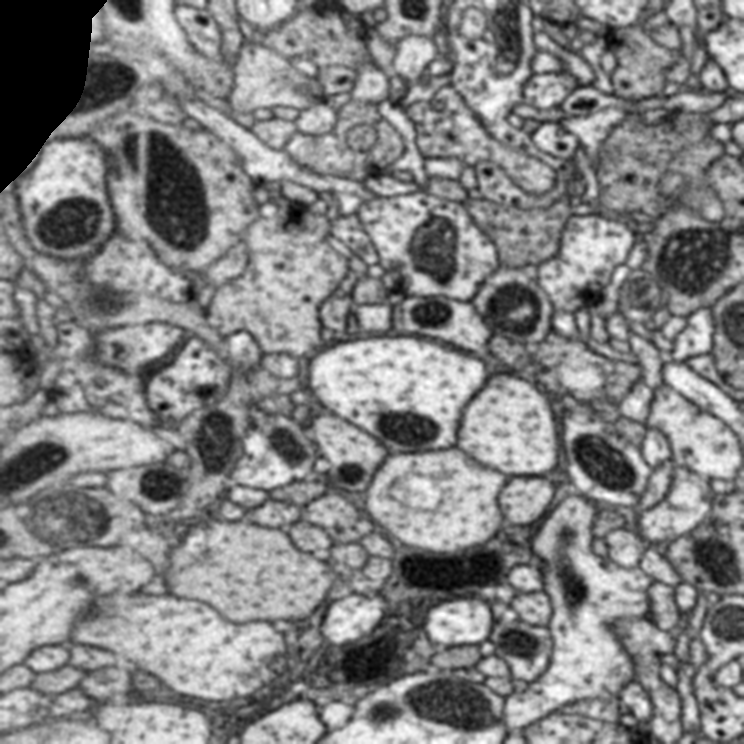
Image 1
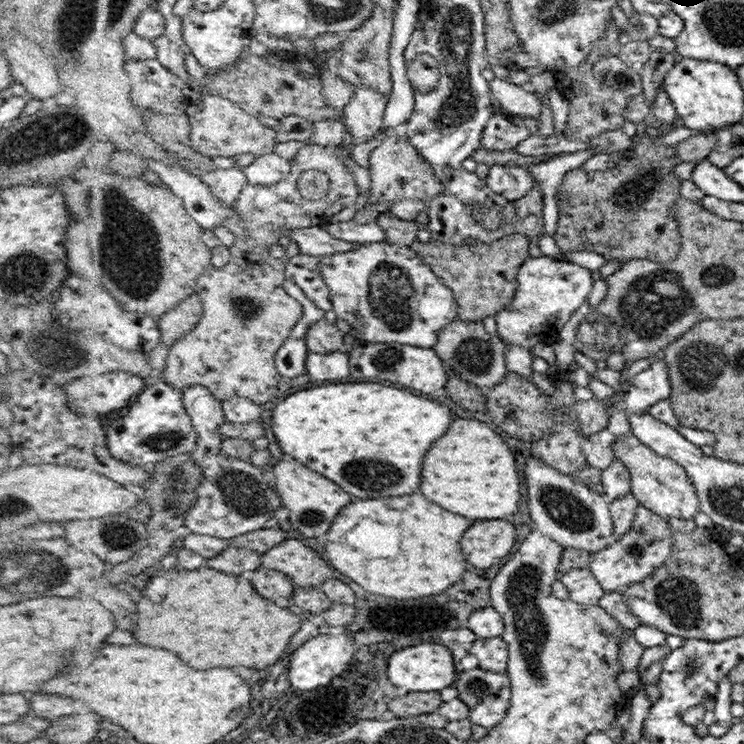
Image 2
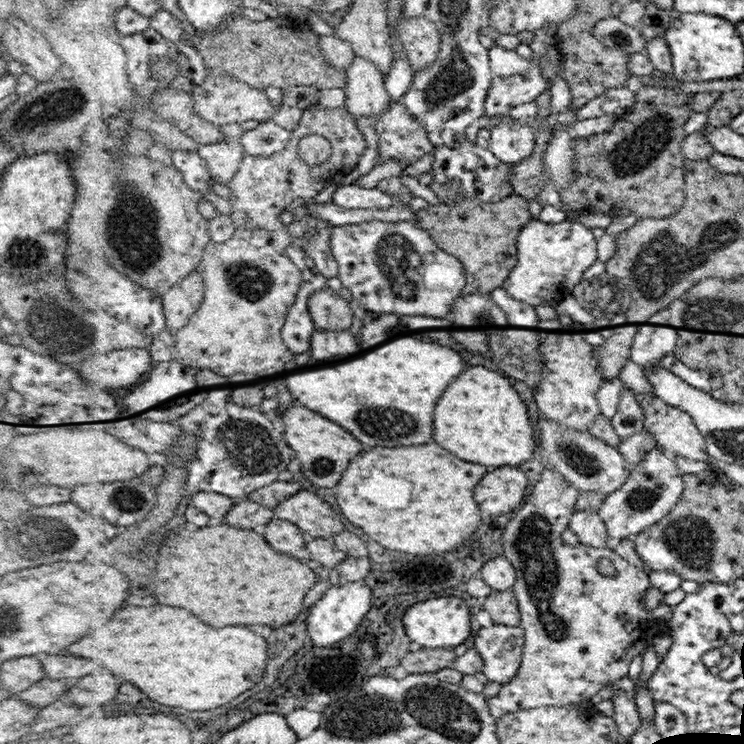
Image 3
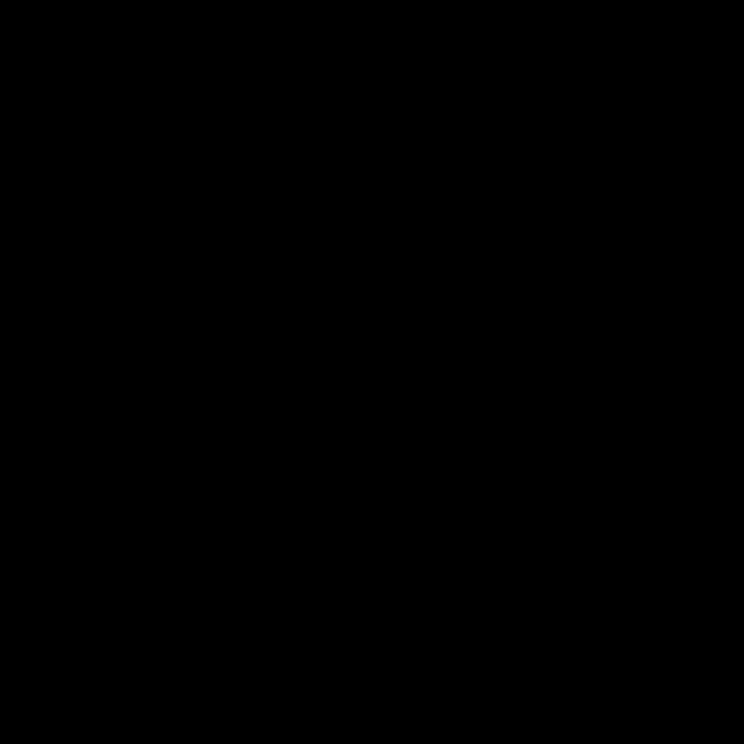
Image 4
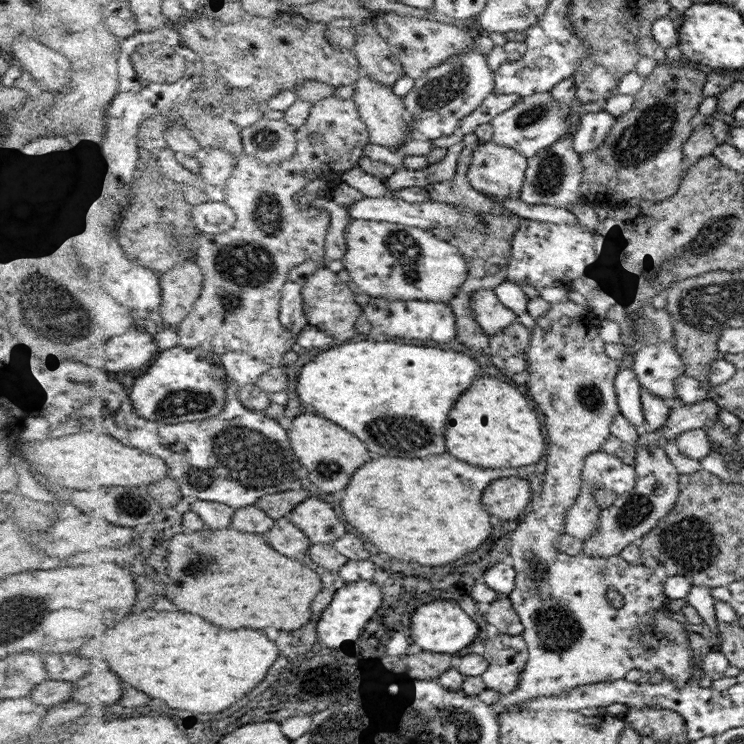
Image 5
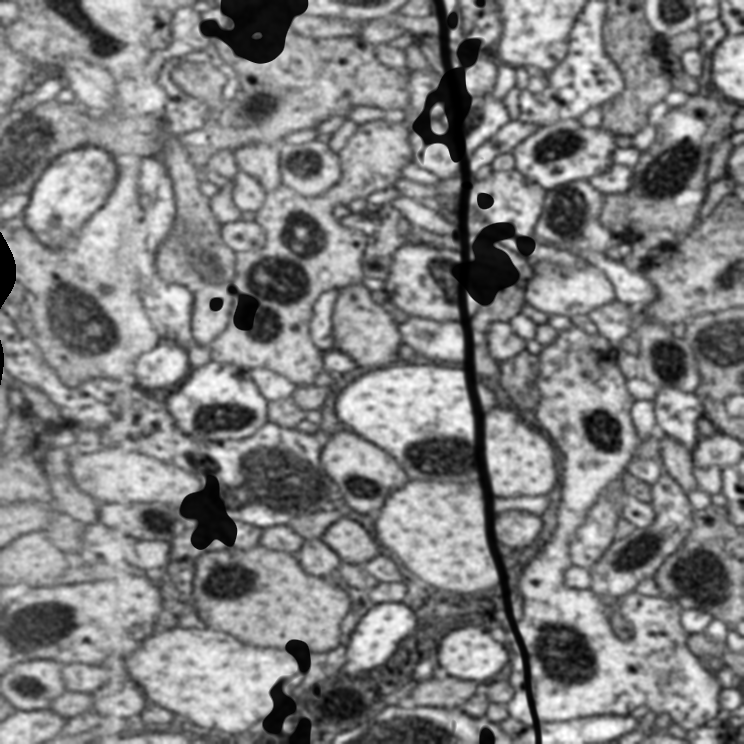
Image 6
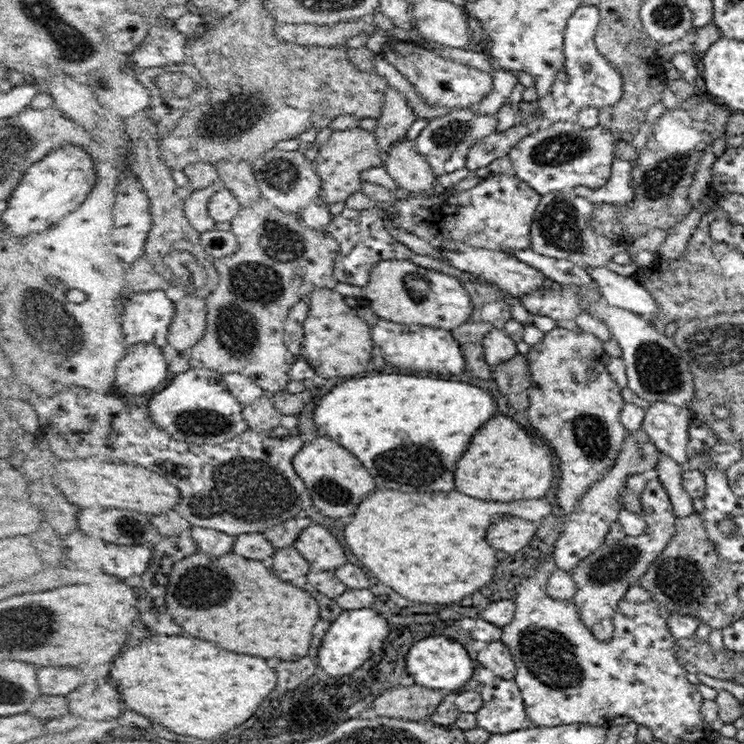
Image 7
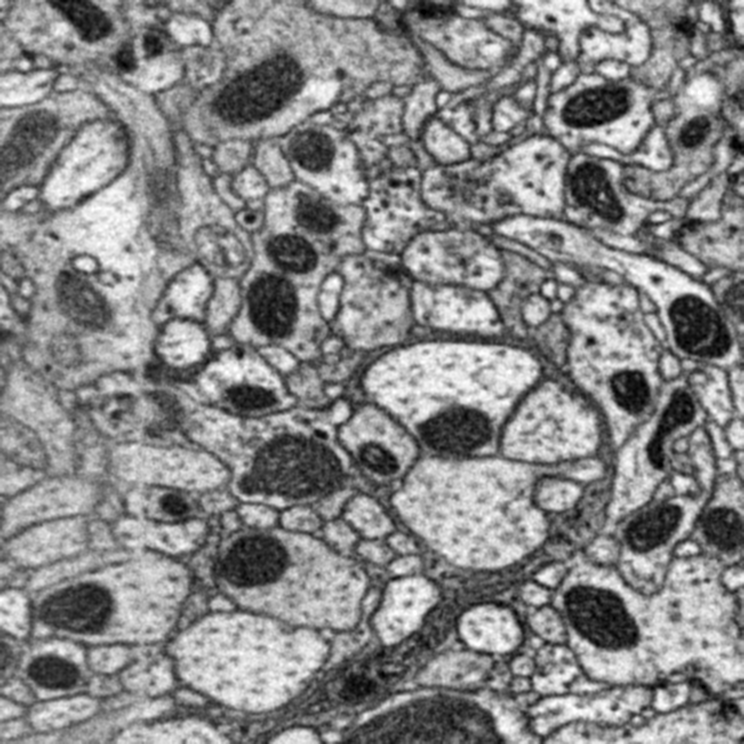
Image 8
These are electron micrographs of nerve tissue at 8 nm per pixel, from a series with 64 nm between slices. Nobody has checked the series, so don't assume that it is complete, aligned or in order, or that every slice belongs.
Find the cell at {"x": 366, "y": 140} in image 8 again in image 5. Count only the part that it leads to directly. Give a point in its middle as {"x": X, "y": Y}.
{"x": 246, "y": 271}

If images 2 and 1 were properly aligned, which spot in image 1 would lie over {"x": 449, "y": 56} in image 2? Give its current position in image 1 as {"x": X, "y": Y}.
{"x": 498, "y": 10}

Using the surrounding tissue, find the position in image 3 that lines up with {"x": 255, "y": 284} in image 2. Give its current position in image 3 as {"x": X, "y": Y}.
{"x": 259, "y": 257}

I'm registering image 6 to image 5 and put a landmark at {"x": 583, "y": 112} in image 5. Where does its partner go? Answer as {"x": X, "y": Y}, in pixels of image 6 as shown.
{"x": 604, "y": 146}

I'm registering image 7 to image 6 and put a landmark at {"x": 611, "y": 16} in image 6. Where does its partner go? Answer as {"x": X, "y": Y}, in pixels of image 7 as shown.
{"x": 604, "y": 23}

